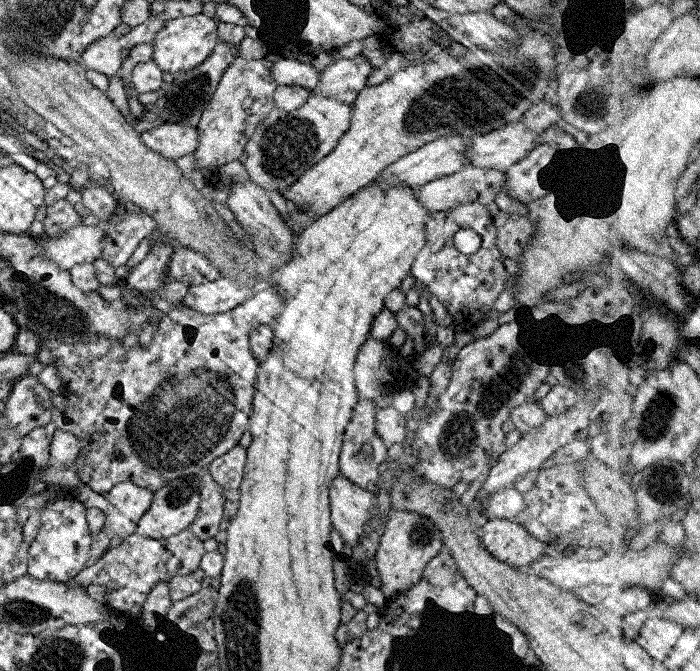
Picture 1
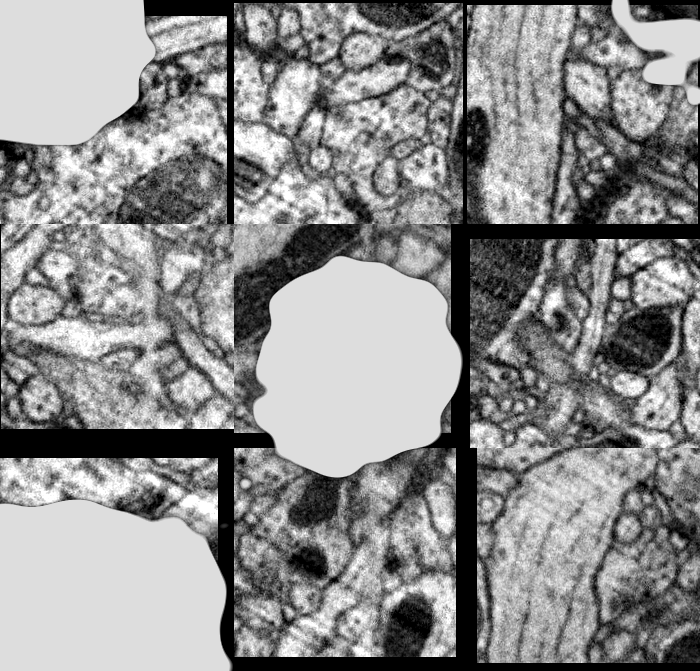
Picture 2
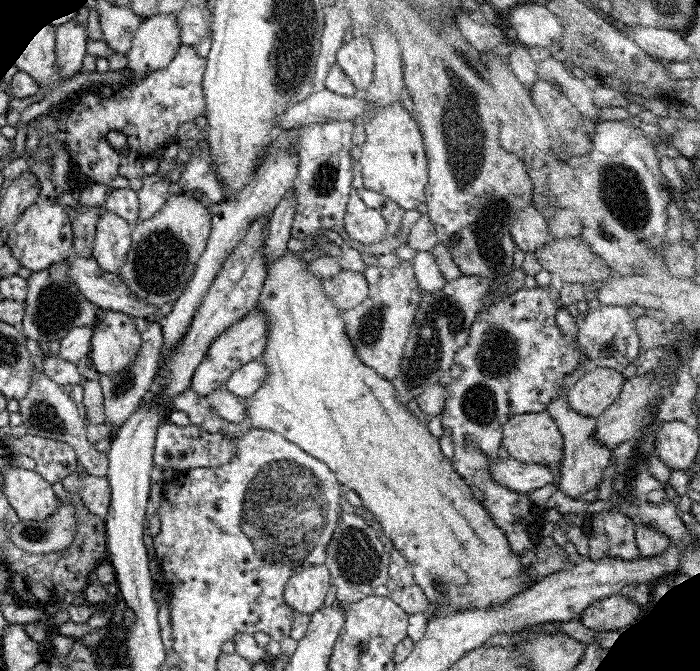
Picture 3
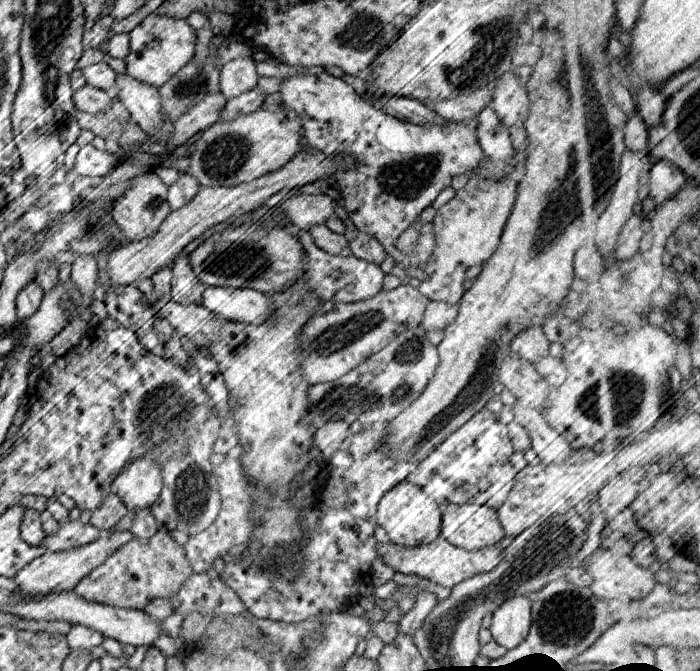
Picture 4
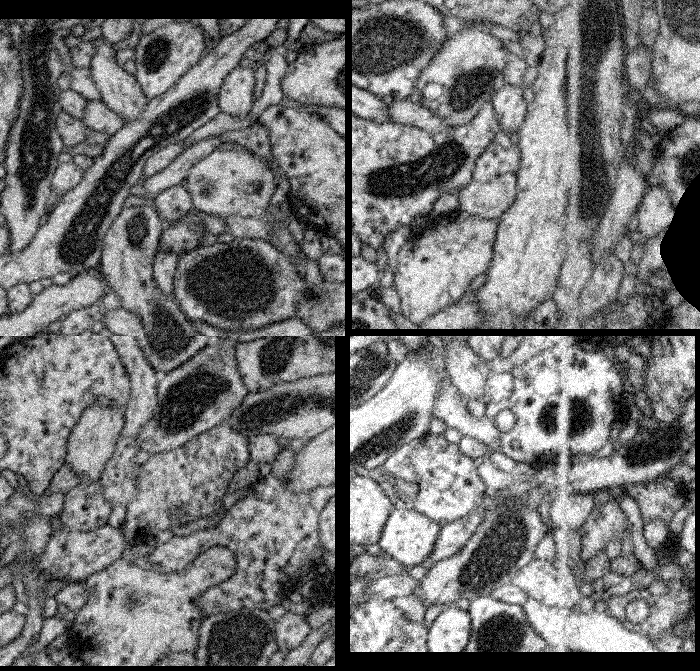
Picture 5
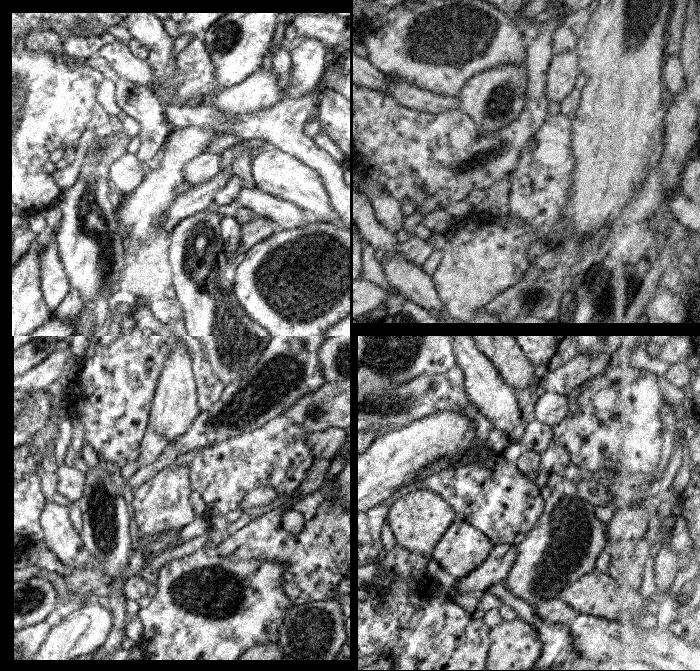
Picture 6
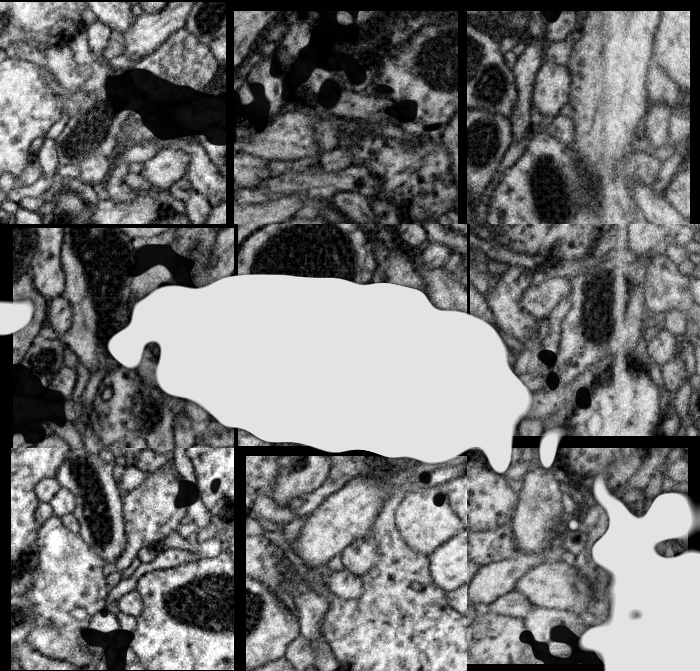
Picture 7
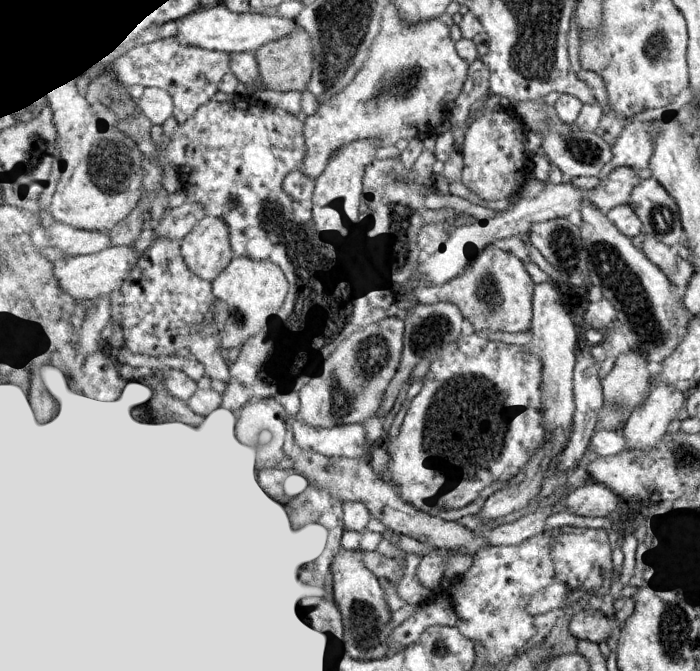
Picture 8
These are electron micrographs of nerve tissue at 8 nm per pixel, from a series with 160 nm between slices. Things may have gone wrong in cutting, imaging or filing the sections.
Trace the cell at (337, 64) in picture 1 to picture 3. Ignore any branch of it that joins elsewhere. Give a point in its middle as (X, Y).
(155, 192)

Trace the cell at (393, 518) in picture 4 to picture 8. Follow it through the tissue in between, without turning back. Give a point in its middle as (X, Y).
(252, 291)

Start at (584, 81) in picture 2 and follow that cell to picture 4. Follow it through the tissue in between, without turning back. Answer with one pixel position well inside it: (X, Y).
(444, 565)

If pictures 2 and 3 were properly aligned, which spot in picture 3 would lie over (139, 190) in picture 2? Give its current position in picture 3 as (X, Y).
(248, 523)

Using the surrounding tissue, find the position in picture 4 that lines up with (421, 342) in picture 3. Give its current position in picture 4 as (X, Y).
(382, 376)

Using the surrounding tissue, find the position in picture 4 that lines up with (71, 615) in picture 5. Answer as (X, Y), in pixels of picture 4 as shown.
(141, 628)

